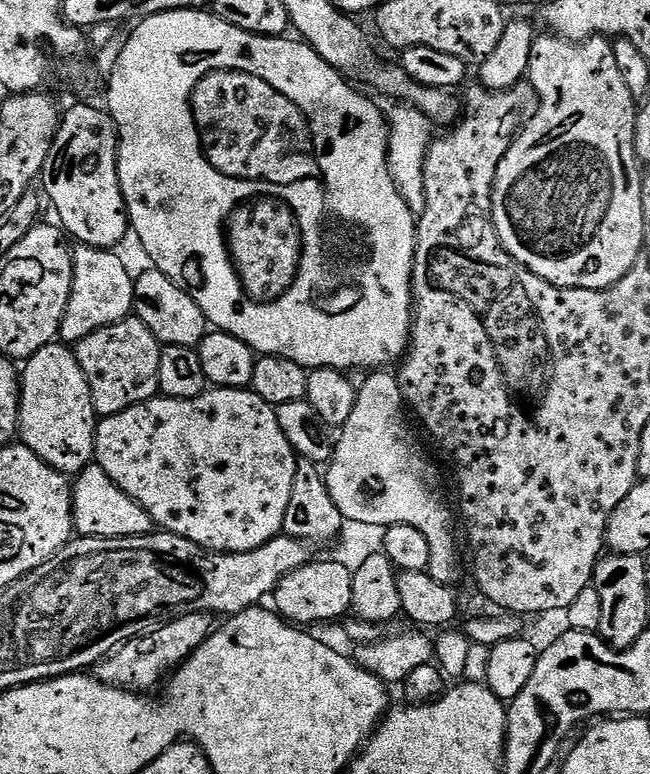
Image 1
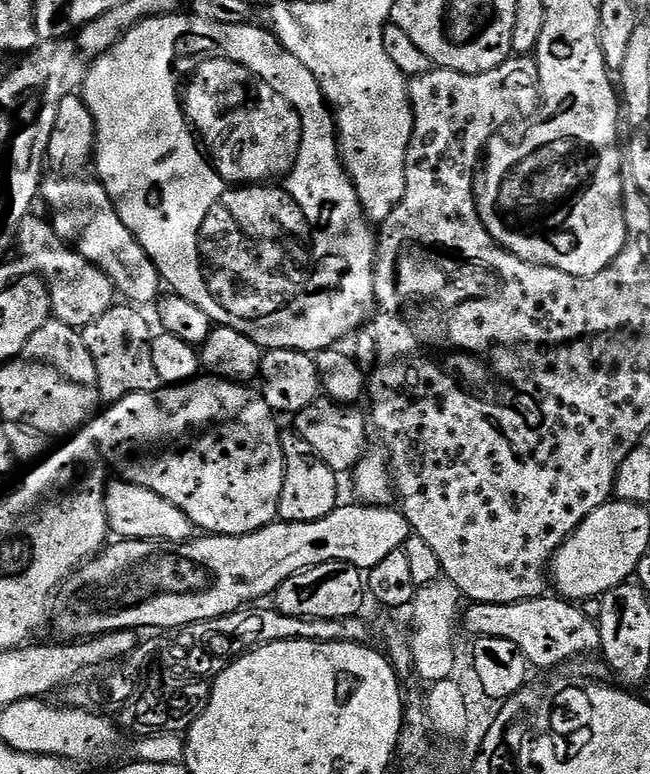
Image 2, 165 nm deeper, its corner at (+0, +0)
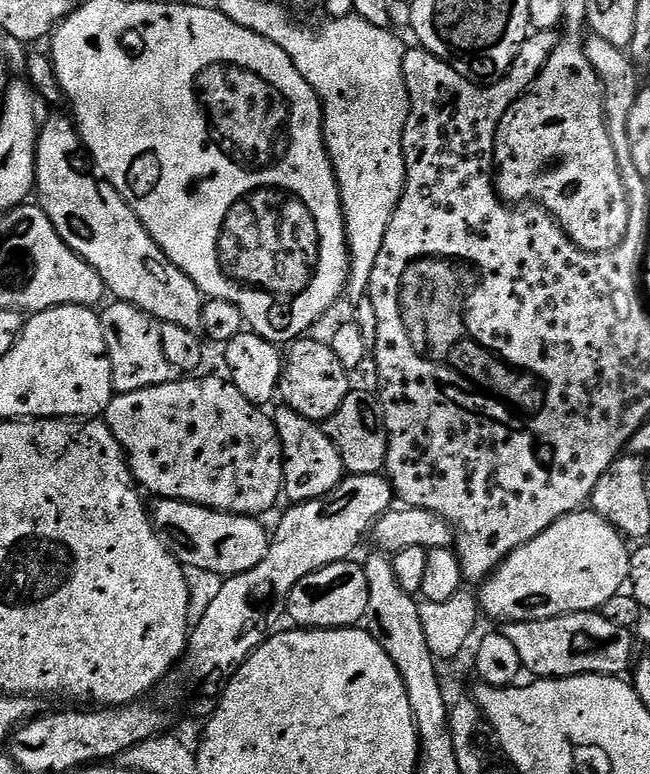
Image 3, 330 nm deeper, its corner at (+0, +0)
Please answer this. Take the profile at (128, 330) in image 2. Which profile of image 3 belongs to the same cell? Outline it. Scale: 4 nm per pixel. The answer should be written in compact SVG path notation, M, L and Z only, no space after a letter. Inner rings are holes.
M112 302L105 312L99 313L100 324L104 328L104 341L108 347L110 370L112 371L113 393L137 392L143 388L153 388L171 384L178 373L162 351L161 322L138 306L123 302Z

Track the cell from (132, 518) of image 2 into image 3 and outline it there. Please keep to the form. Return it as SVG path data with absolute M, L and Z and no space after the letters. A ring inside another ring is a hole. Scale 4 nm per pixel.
M160 498L155 503L156 505L151 505L150 515L157 529L168 528L166 536L170 541L172 555L189 569L197 568L212 576L227 578L246 570L254 570L254 566L258 566L258 562L266 558L270 532L260 525L261 521L257 517L219 512L185 500Z

